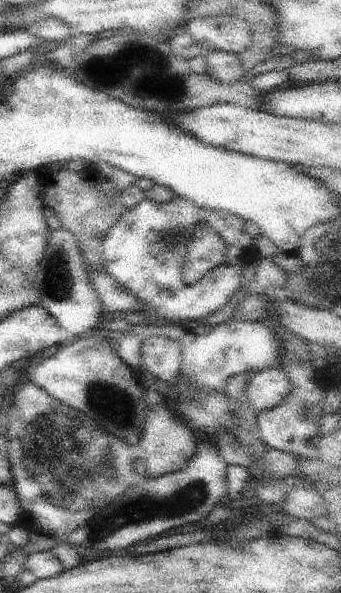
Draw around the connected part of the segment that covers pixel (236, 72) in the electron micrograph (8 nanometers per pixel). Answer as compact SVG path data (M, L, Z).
M217 50L207 53L206 57L206 75L210 79L230 85L238 83L242 77L244 78L246 69L244 69L238 54Z

